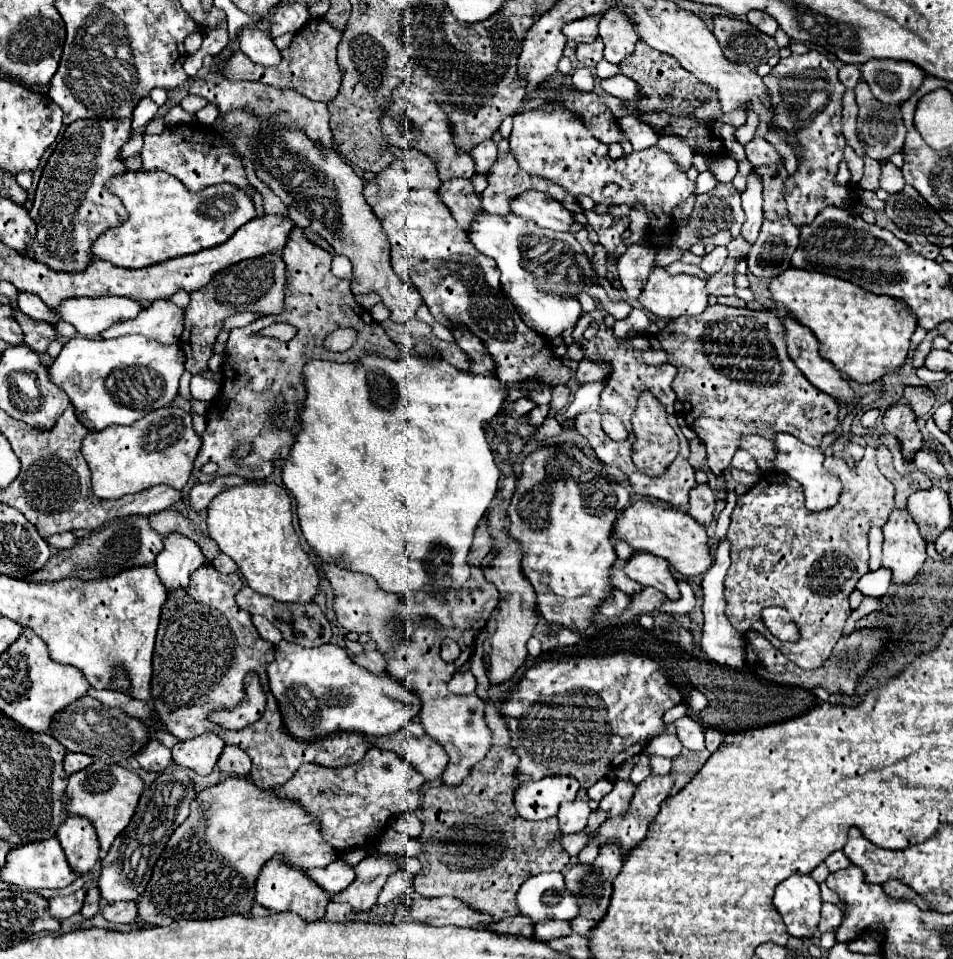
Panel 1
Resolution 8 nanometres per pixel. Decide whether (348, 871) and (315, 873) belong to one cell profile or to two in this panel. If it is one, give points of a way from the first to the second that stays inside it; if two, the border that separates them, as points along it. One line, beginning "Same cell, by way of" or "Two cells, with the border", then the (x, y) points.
Same cell, by way of (319, 875)

